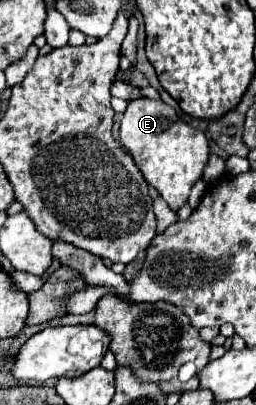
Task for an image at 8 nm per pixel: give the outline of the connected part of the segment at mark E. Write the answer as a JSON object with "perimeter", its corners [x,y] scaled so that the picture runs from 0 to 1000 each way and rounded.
{"perimeter":[[[555,240],[508,249],[469,304],[469,348],[508,373],[563,442],[641,486],[641,496],[680,521],[695,521],[734,496],[742,467],[789,437],[797,407],[820,383],[797,323],[711,299],[688,269],[648,259],[633,244],[602,249]]]}

